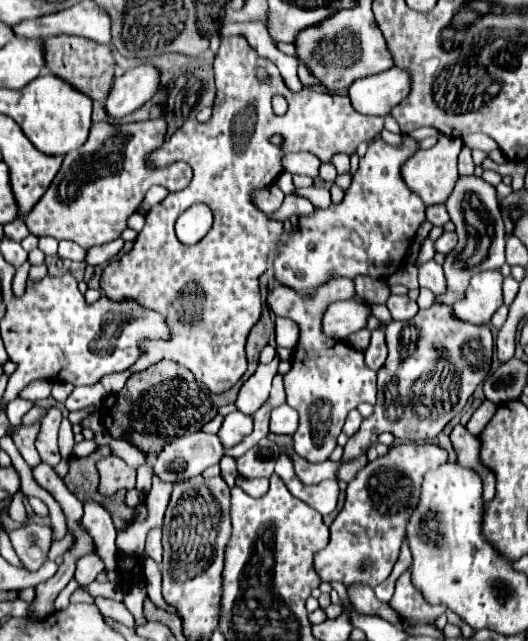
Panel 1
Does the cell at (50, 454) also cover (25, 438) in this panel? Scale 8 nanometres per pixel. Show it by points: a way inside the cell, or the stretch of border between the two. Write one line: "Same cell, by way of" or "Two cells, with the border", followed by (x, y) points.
Two cells, with the border (39, 461), (40, 455), (37, 451), (35, 443), (37, 437), (40, 435), (42, 421)

